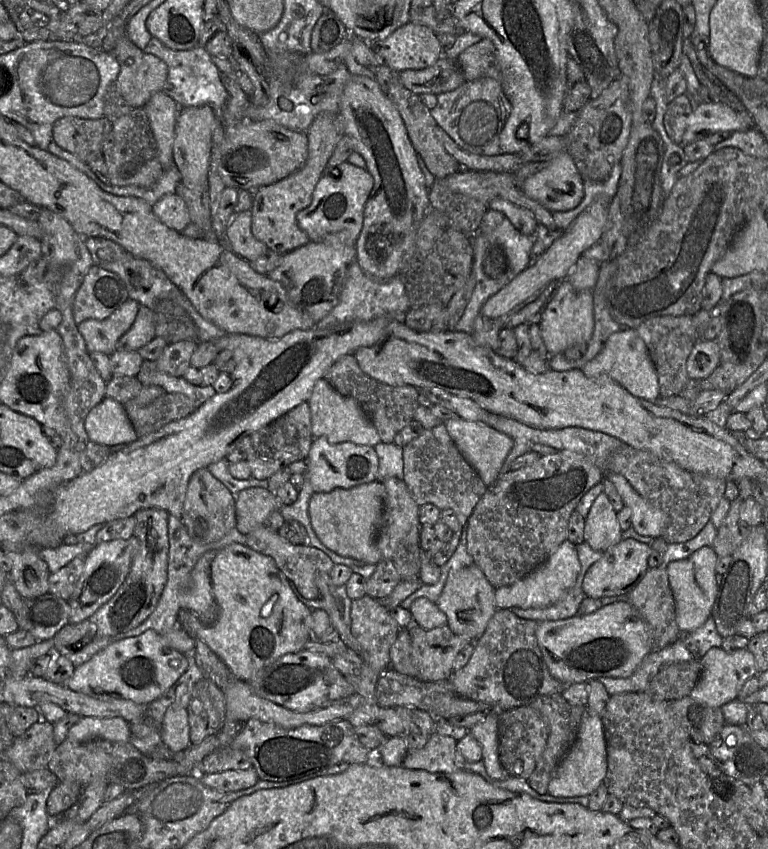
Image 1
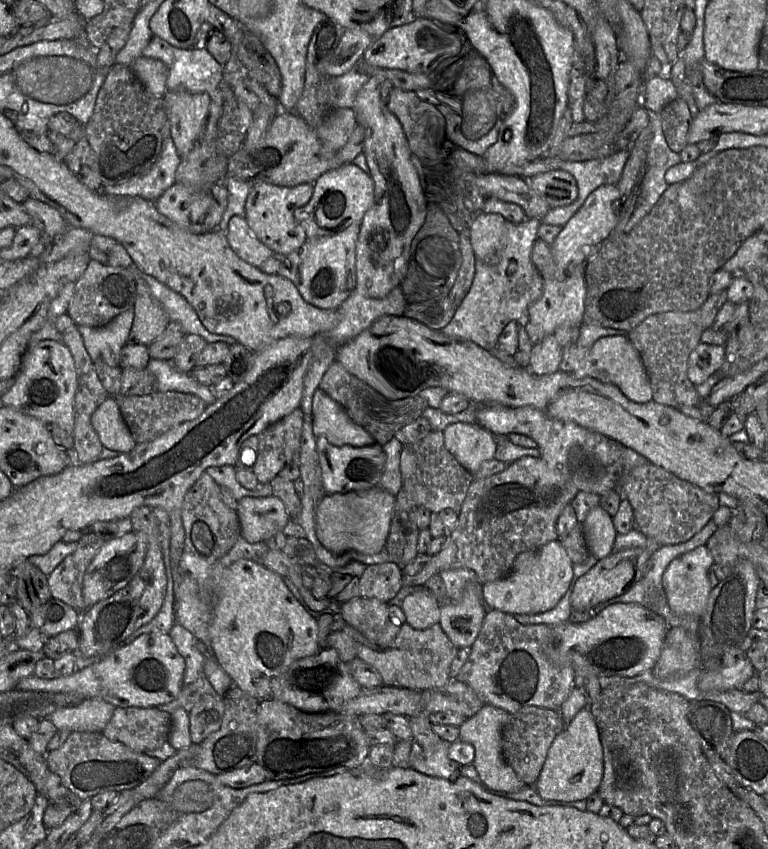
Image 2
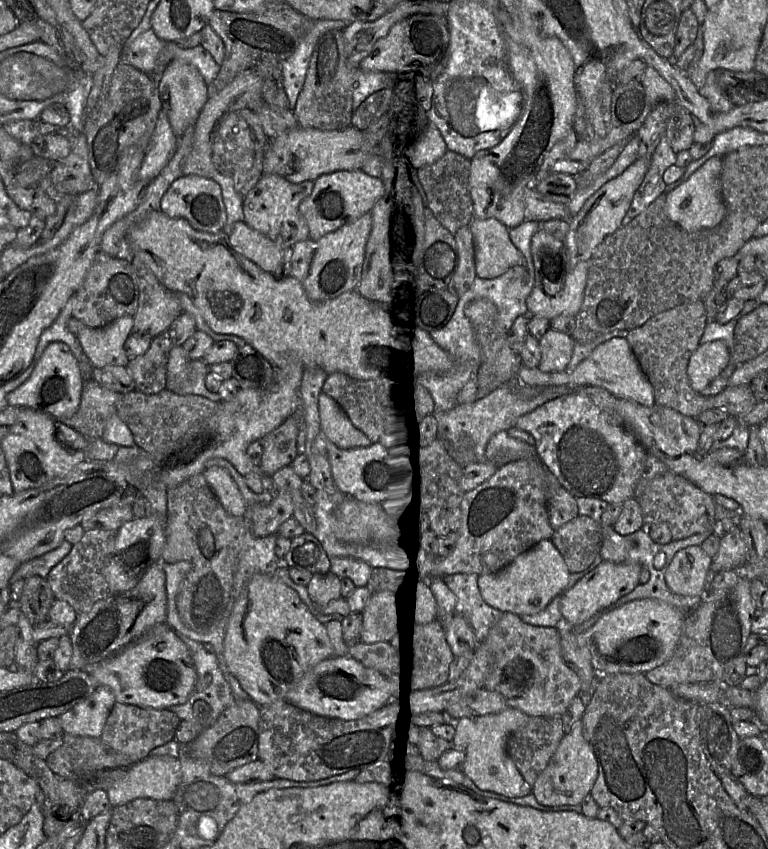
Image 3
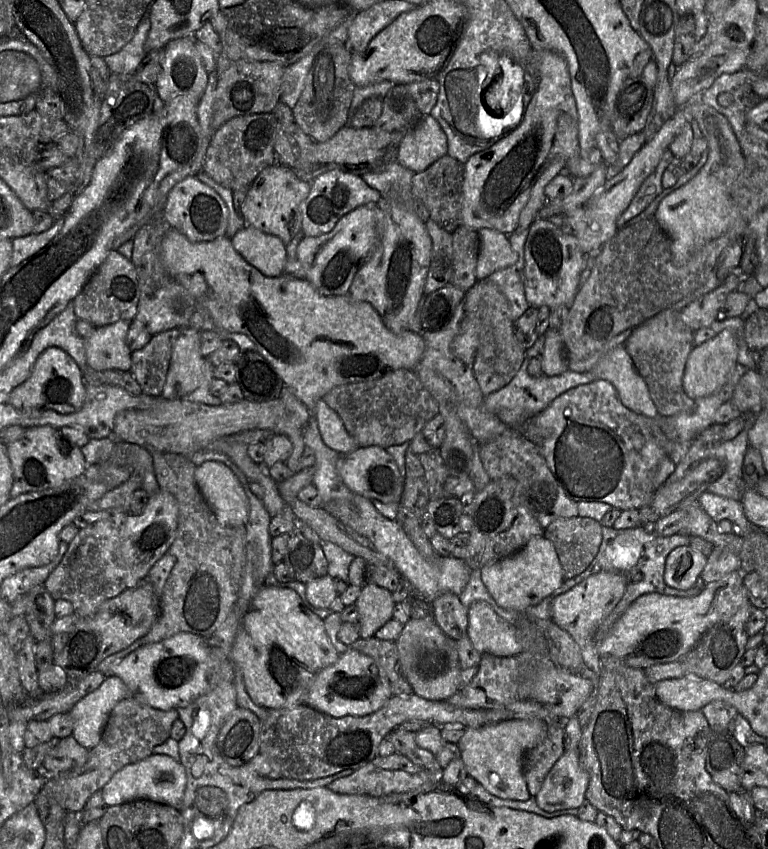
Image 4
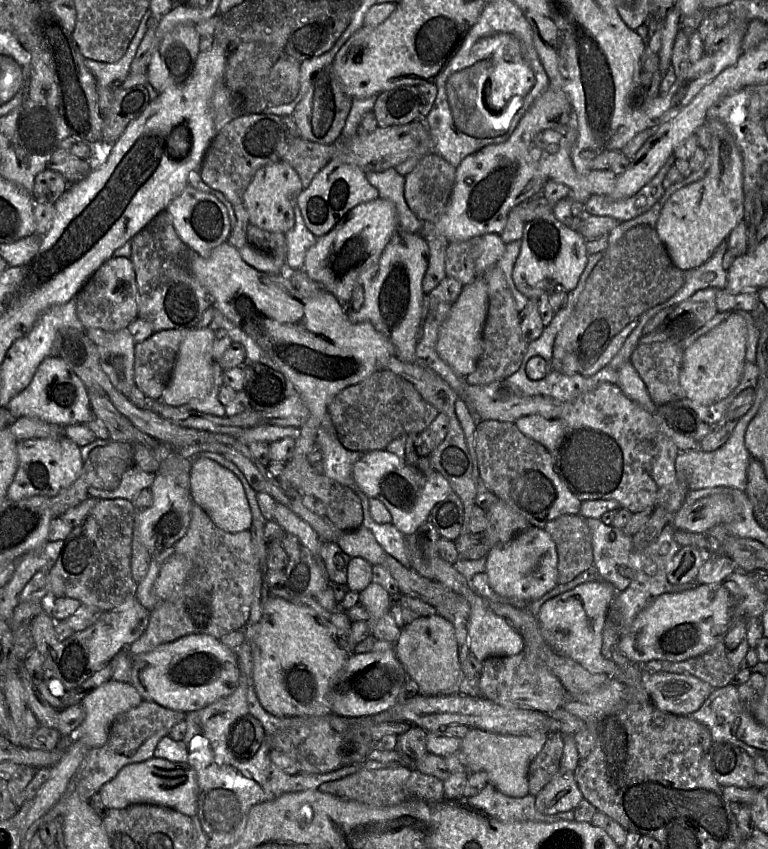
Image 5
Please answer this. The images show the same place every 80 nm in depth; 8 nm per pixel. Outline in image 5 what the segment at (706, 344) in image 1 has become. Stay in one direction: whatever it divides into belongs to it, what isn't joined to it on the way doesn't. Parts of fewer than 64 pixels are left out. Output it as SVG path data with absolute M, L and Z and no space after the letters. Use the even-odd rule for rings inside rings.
M732 315L697 338L684 350L679 382L685 396L709 405L727 397L740 383L746 363L747 325L744 317Z

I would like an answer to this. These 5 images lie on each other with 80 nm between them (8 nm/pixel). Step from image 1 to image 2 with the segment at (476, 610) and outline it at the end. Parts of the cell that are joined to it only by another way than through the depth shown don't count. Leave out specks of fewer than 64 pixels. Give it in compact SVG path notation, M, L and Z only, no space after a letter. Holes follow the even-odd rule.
M470 582L459 601L441 602L439 623L458 649L472 646L480 633L488 610L483 601L482 588L481 582Z

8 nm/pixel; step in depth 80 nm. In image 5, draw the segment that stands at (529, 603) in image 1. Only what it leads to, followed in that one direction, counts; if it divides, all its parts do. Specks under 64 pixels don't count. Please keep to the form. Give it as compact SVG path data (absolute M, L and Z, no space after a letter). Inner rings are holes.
M530 526L508 543L489 551L486 555L485 573L489 585L498 595L530 603L556 587L557 565L556 546L551 536L543 528Z

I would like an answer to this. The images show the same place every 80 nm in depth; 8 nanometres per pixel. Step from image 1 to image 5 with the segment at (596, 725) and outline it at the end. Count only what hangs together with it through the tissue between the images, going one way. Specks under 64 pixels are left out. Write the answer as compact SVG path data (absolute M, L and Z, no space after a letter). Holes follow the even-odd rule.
M559 768L549 783L535 796L536 809L545 815L574 810L583 799L574 772Z

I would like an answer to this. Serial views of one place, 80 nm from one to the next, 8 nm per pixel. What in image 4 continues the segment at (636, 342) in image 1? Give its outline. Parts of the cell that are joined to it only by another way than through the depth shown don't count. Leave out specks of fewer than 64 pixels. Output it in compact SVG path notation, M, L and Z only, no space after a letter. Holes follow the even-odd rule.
M624 345L605 354L590 370L595 380L606 380L616 389L622 404L648 418L658 414L647 384L636 370Z

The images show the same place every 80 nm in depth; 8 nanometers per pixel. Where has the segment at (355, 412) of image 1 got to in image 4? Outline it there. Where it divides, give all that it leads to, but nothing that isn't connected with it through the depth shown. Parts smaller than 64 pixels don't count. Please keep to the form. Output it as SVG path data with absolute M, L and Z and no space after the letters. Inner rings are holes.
M319 400L315 411L315 419L324 443L341 455L346 455L359 446L347 432L339 415L324 400Z

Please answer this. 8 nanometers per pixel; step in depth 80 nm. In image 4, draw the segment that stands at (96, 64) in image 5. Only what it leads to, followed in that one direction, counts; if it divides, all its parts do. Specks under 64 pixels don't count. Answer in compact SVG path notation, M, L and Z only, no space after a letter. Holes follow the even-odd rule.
M142 16L132 39L118 52L103 57L111 73L134 74L146 56L145 42L150 29L150 21Z

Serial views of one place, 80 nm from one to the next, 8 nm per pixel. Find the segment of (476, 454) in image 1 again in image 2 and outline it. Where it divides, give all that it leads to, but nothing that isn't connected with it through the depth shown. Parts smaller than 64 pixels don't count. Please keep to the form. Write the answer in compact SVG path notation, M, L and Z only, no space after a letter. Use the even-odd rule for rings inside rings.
M455 423L444 431L445 446L469 472L494 459L497 437L478 423Z

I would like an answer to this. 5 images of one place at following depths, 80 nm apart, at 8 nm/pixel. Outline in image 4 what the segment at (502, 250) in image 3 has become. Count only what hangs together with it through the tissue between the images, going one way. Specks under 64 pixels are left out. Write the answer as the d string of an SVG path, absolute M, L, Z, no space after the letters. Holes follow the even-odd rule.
M482 228L478 230L478 234L480 237L480 251L476 265L478 281L517 262L518 256L511 247L509 235L491 228Z

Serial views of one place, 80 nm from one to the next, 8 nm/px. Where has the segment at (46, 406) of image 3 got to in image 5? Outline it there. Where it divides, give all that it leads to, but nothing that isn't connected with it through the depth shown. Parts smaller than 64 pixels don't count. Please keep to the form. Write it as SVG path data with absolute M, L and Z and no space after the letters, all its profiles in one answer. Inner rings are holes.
M58 356L46 357L30 384L11 399L7 408L16 417L29 417L58 426L86 424L94 418L88 390L67 362Z

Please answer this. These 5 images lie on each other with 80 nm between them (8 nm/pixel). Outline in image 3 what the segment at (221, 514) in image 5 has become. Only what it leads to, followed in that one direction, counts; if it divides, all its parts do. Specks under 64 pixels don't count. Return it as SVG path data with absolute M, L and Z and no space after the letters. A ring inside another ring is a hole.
M213 466L205 469L202 474L224 509L231 515L244 516L244 498L229 472L222 467Z

